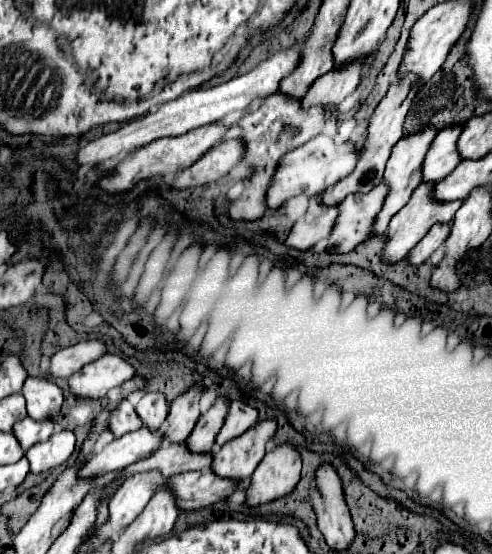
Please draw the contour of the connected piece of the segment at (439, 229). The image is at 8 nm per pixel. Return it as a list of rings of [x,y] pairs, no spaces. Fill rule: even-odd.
[[[436,223],[428,231],[428,235],[410,251],[410,255],[408,255],[410,263],[412,265],[424,263],[444,243],[444,239],[448,239],[448,231],[450,231],[450,223]]]

